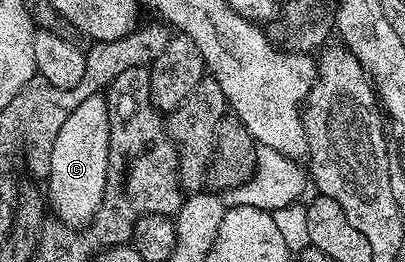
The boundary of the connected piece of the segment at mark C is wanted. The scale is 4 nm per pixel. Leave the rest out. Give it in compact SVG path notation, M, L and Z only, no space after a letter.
M100 94L82 101L74 111L68 113L66 122L56 129L54 150L48 159L50 172L46 181L46 204L50 212L52 207L53 214L62 223L83 229L95 219L106 190L109 142L108 101Z

